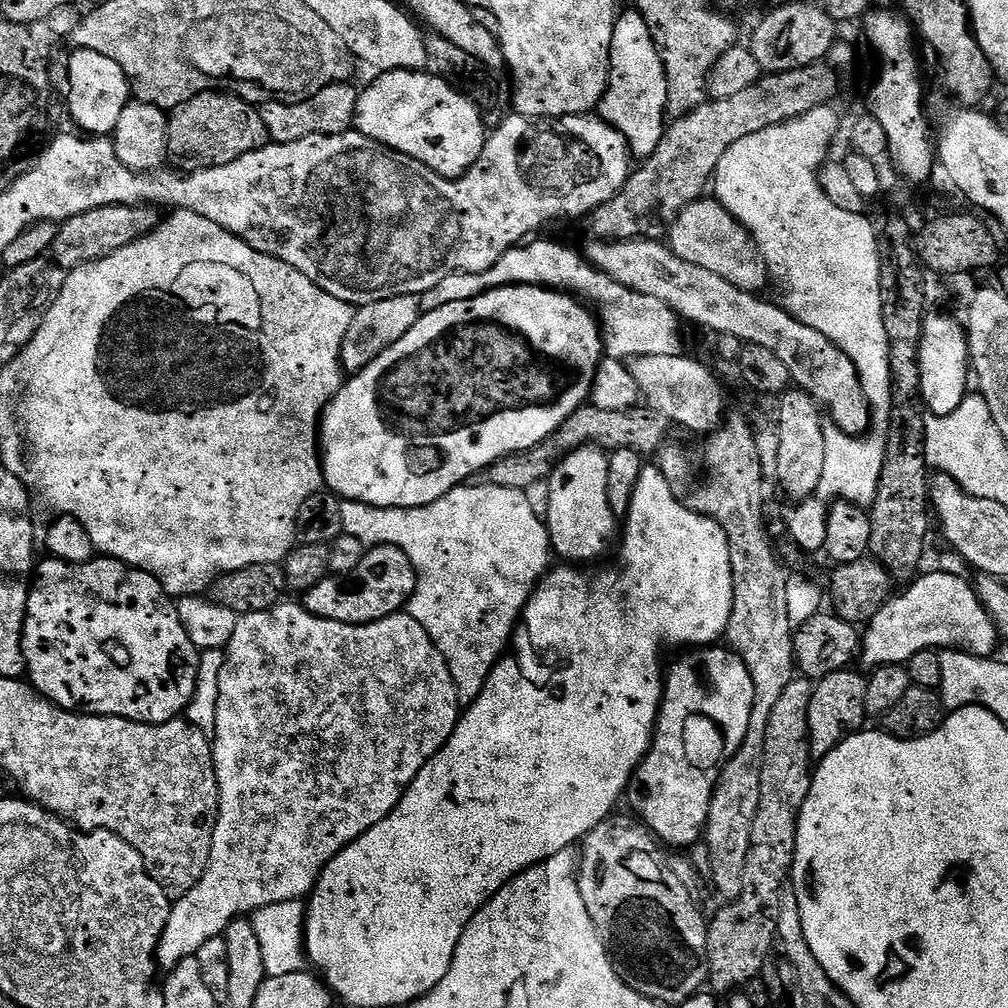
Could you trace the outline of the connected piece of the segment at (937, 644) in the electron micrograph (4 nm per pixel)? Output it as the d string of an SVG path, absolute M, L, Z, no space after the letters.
M926 572L917 575L916 579L905 587L908 588L905 592L897 591L863 629L859 659L864 660L868 670L881 668L883 664L907 665L908 660L914 659L919 652L928 652L931 648L969 652L971 656L988 658L993 655L991 652L995 650L996 644L1001 643L995 622L984 609L984 604L978 598L975 587L969 581L967 584L962 577L955 576L952 572Z

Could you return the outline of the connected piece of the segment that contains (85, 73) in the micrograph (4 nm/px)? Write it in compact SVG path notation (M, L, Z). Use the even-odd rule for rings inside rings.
M75 49L67 57L69 66L69 90L66 105L73 116L79 131L91 134L96 138L108 138L115 133L118 118L122 118L122 110L130 102L128 79L122 74L122 68L114 58L106 58L106 54L98 54L98 50Z

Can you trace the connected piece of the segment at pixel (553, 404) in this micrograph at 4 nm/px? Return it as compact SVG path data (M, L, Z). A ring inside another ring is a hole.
M511 284L505 288L491 288L489 292L466 298L466 302L450 302L450 306L438 306L438 310L423 313L418 322L390 350L378 354L370 366L349 375L341 384L338 394L324 407L318 429L318 447L322 457L324 483L327 491L335 492L345 500L356 500L375 508L421 508L442 498L451 488L461 487L471 481L475 472L491 469L504 456L525 452L547 440L574 410L589 403L594 378L600 369L600 361L606 356L606 340L597 313L587 303L567 292L551 288L535 288L532 284Z

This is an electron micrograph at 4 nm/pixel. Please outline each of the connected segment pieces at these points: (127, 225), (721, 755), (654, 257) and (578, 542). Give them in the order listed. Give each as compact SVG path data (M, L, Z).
M111 204L98 210L86 210L86 214L78 214L60 224L58 238L54 238L50 253L51 259L57 268L65 270L98 262L114 254L114 250L122 250L122 246L130 246L130 242L153 232L161 219L161 213L147 204Z
M704 646L699 650L688 650L672 664L672 669L667 669L666 683L664 686L664 698L660 701L660 717L656 719L656 735L652 737L652 748L644 756L644 760L632 775L632 782L628 786L626 800L632 803L631 811L650 829L653 836L660 841L661 845L667 846L672 850L686 850L691 844L701 843L704 830L708 827L708 815L712 805L712 793L716 791L716 783L720 780L720 774L725 764L733 760L738 754L740 747L744 745L746 734L750 730L750 718L754 710L754 678L750 678L750 670L746 670L746 662L737 652L733 652L731 647L723 646Z
M598 239L591 241L586 259L590 261L598 270L610 274L614 282L622 282L622 286L630 286L630 290L638 290L638 294L650 294L650 298L658 298L666 302L676 311L676 315L681 321L697 324L700 328L712 332L716 336L731 334L733 338L738 338L741 345L753 344L762 346L770 350L779 360L786 365L786 370L790 370L792 384L809 392L821 409L826 413L827 419L835 427L841 428L846 434L851 436L863 436L869 431L872 423L872 411L868 409L868 399L860 385L858 370L826 334L818 334L814 326L806 326L798 322L790 313L776 302L771 304L768 300L760 300L757 293L747 292L730 282L726 278L718 278L718 274L710 274L710 270L702 270L702 266L694 266L694 262L686 262L672 253L667 243L660 240L613 240L605 242Z
M585 446L564 457L546 483L550 490L548 499L548 540L552 551L564 562L596 560L613 551L618 540L618 518L610 510L606 498L606 474L609 453L603 448Z

